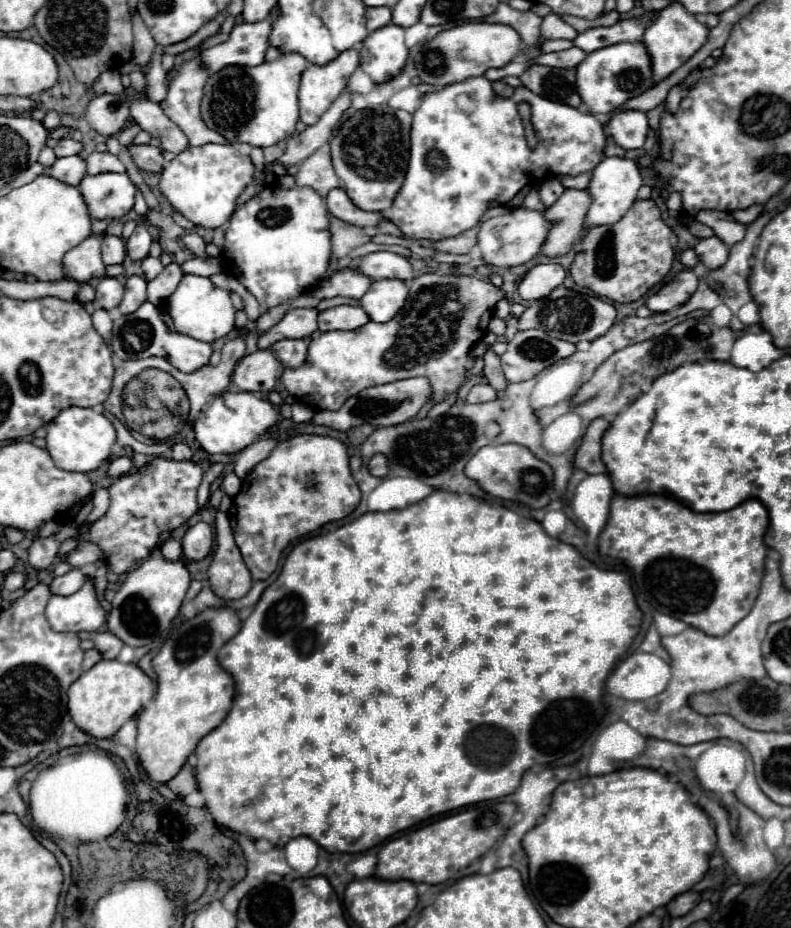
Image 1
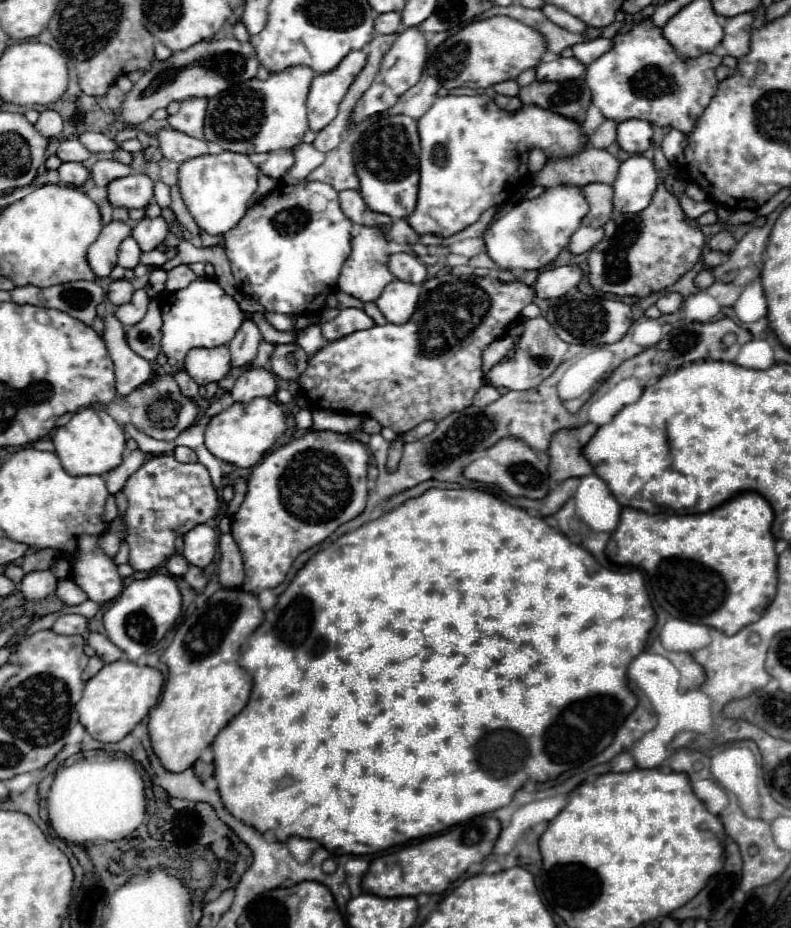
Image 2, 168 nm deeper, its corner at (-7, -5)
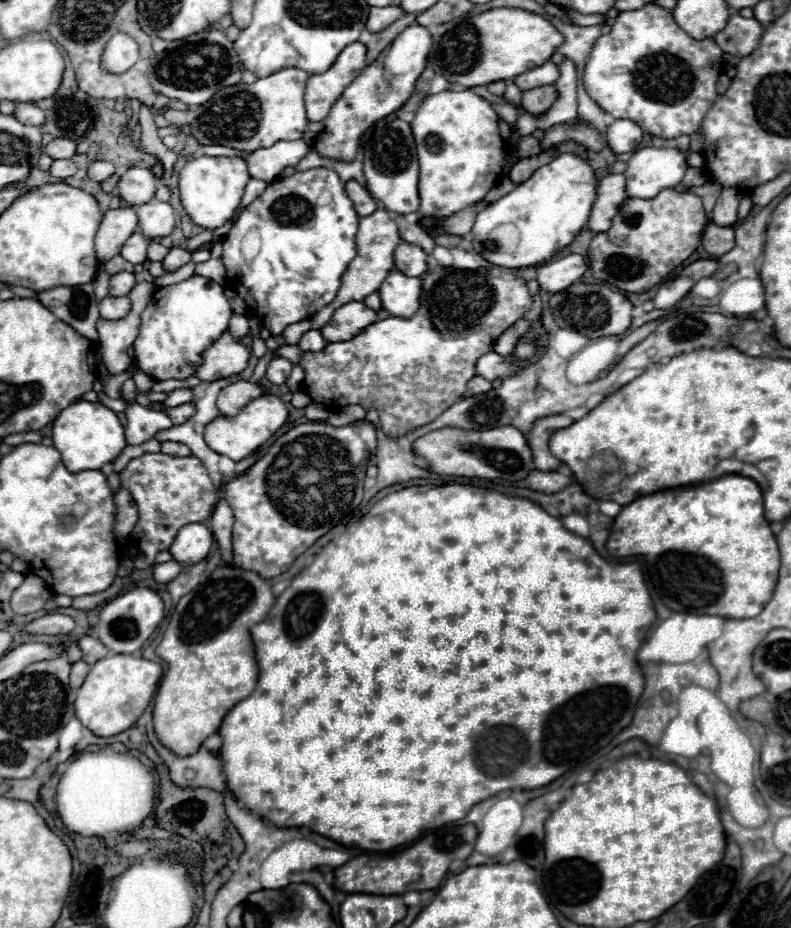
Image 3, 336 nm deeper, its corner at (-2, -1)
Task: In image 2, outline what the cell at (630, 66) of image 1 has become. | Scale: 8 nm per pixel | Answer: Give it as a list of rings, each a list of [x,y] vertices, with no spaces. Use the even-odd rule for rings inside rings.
[[[645,18],[629,32],[613,38],[611,50],[587,66],[585,82],[593,94],[593,104],[605,118],[615,122],[639,118],[661,128],[669,126],[689,134],[715,96],[719,84],[715,68],[719,64],[721,56],[713,52],[697,58],[681,58],[665,40],[661,28],[655,26],[651,18]]]

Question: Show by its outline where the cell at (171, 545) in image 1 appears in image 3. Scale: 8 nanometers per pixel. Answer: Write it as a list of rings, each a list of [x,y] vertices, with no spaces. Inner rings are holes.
[[[170,560],[170,562],[164,562],[164,564],[156,564],[154,566],[154,578],[160,584],[168,584],[170,580],[174,580],[180,574],[180,570],[182,570],[182,566],[176,560]]]

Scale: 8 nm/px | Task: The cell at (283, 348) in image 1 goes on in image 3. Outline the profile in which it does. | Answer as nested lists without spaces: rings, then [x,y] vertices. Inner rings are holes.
[[[274,356],[272,362],[268,364],[268,370],[266,370],[266,378],[272,382],[272,384],[284,384],[290,370],[294,368],[294,364],[282,356]]]

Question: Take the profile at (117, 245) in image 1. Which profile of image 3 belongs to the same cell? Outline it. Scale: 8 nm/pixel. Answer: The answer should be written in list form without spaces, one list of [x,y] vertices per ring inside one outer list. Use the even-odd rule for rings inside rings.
[[[134,232],[122,246],[120,256],[132,264],[142,264],[146,260],[146,248],[148,248],[148,240],[140,234]]]

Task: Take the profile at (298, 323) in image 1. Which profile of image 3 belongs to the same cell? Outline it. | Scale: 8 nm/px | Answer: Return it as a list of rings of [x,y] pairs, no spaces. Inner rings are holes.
[[[308,330],[308,332],[304,332],[302,338],[300,338],[300,342],[298,342],[298,348],[300,348],[302,352],[308,352],[308,350],[316,352],[316,350],[322,350],[324,346],[326,346],[326,340],[322,338],[322,334],[320,334],[318,330]]]

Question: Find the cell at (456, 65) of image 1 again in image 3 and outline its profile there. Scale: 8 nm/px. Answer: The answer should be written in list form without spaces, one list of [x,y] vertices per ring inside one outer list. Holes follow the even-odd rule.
[[[494,8],[462,20],[454,30],[444,34],[438,48],[428,56],[428,66],[432,66],[436,74],[444,76],[452,84],[460,84],[464,88],[478,84],[486,86],[496,80],[512,80],[518,74],[524,74],[530,68],[544,64],[560,44],[562,44],[562,34],[544,16],[520,8]]]

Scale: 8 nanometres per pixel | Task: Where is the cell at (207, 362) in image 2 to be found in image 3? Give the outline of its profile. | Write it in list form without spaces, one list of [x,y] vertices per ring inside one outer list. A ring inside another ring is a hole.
[[[224,332],[210,348],[202,352],[202,364],[196,368],[196,378],[202,382],[214,382],[218,378],[228,378],[246,368],[250,352],[242,342],[232,340]]]

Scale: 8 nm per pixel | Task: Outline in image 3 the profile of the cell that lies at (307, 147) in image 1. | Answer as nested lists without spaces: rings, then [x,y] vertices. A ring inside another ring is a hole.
[[[404,14],[400,20],[396,20],[396,22],[390,24],[388,28],[370,34],[370,40],[368,40],[368,44],[366,44],[366,48],[368,48],[368,54],[366,54],[368,58],[366,58],[366,62],[372,64],[372,62],[378,58],[378,54],[380,54],[406,26],[410,26],[410,24],[414,22],[414,18],[416,18],[414,14]]]

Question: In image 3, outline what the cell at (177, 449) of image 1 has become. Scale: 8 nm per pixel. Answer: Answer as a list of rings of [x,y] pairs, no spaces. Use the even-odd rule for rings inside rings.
[[[162,442],[162,452],[168,454],[168,456],[180,456],[180,458],[184,458],[184,456],[190,454],[190,448],[184,446],[184,444],[180,444],[180,442]]]

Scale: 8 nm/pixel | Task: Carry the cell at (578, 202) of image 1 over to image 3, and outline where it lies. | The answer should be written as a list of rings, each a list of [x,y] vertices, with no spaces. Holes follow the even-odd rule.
[[[608,174],[598,180],[596,186],[596,202],[592,204],[592,214],[586,222],[586,228],[594,234],[606,232],[612,224],[612,216],[618,212],[620,204],[626,200],[624,196],[624,176]]]

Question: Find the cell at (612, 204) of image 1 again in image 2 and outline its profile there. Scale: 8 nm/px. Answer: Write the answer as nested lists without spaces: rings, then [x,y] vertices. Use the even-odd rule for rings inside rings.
[[[641,156],[627,158],[613,182],[615,212],[641,212],[649,206],[653,192],[659,186],[659,172],[653,160]]]

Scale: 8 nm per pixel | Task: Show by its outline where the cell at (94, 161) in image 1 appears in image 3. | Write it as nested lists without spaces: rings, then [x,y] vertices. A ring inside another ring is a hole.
[[[96,160],[88,166],[88,178],[94,182],[102,182],[106,178],[110,178],[112,174],[116,174],[116,166],[112,162],[106,160]]]

